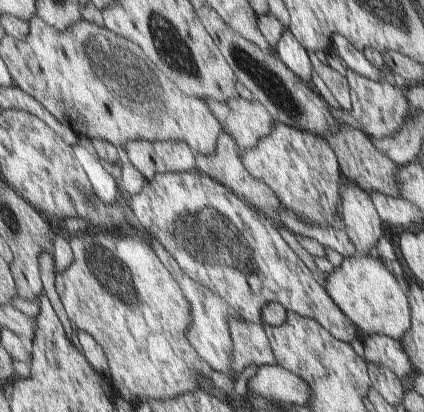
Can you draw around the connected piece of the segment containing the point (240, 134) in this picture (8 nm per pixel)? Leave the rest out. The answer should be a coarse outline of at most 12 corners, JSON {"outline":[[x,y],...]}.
{"outline":[[203,97],[241,153],[275,123],[262,103]]}

